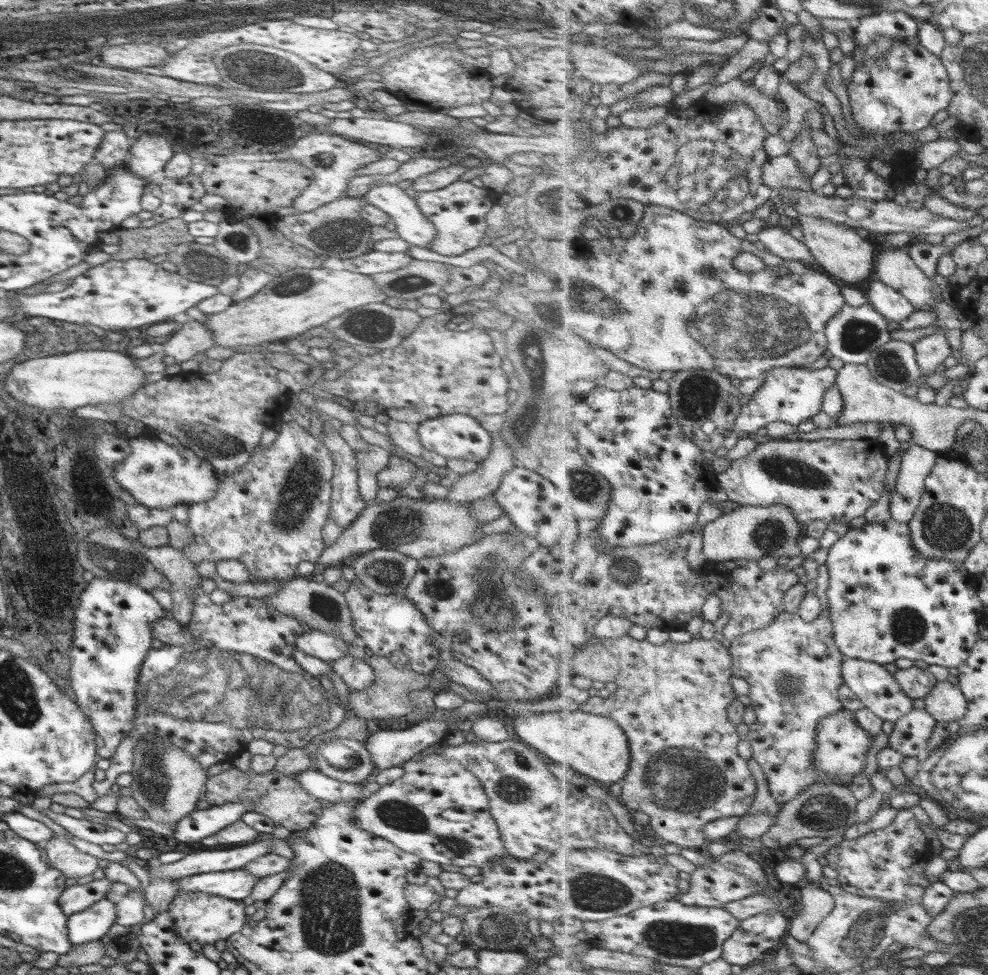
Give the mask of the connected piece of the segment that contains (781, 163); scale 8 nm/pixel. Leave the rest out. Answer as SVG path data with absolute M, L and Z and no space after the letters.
M784 155L767 159L765 170L763 170L763 181L775 191L781 189L807 189L810 178L807 178L801 170L794 156Z

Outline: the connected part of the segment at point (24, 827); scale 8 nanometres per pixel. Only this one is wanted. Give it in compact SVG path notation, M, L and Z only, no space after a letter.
M17 811L1 814L3 821L16 835L29 842L45 842L54 837L52 825L43 820L31 820Z

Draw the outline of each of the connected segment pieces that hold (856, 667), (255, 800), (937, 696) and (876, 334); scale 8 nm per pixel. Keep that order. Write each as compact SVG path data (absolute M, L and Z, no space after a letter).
M846 658L842 667L842 677L844 678L844 684L856 694L862 704L875 712L883 721L895 724L914 709L913 698L901 688L896 676L888 672L879 663Z
M234 766L206 780L203 798L211 807L228 802L248 802L249 811L266 816L274 825L283 826L291 832L310 828L322 809L319 799L305 792L293 775L285 776L273 770L243 772Z
M939 681L924 698L925 710L938 722L959 722L967 715L968 702L958 685Z
M871 303L863 306L845 306L826 326L826 335L829 341L828 356L840 358L846 364L868 364L871 353L891 340L891 330L887 326L887 319L875 310Z

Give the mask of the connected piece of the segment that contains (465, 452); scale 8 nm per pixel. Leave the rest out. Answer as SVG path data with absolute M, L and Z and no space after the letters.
M466 415L441 416L433 419L423 418L415 426L421 446L424 450L436 452L446 460L460 458L480 463L489 452L492 443L491 434L485 431L474 418Z

